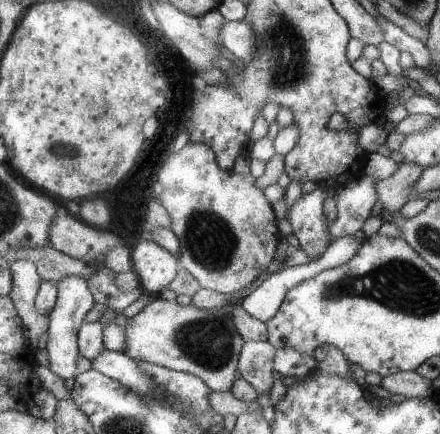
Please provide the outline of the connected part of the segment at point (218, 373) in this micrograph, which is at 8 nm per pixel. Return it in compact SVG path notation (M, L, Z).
M158 297L128 320L127 355L175 371L199 376L213 392L232 392L237 382L240 355L246 344L235 325L233 311L242 306L245 297L229 302L221 308L199 309L193 305L181 306L179 302Z

